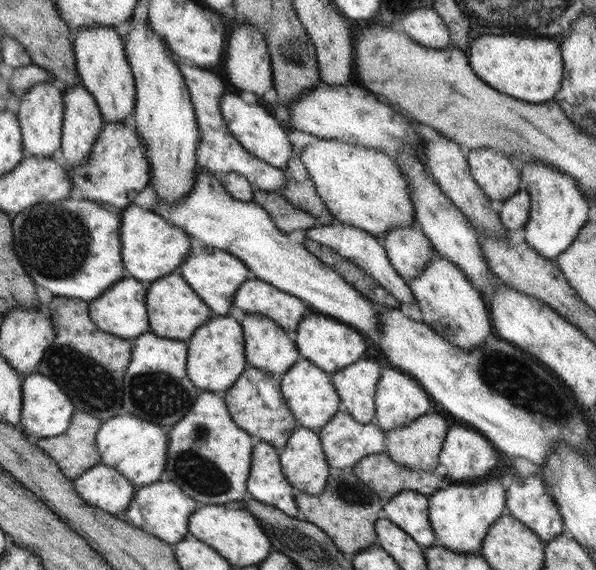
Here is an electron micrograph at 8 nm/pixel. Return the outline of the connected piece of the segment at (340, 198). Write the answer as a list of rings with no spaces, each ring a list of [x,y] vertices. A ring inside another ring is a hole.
[[[318,139],[304,147],[300,157],[335,221],[358,227],[379,239],[391,229],[416,224],[409,179],[392,156],[336,140]]]

